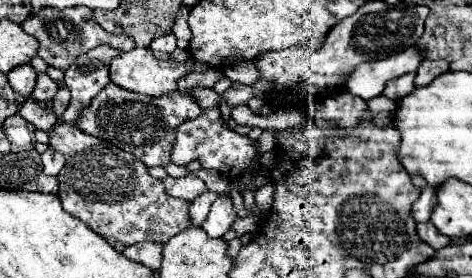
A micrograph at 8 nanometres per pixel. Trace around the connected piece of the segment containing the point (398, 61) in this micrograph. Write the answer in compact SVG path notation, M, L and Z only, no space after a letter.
M409 47L407 51L401 51L399 55L393 55L393 59L361 63L349 75L347 91L353 95L359 95L363 99L373 99L383 93L385 83L389 79L395 79L409 71L417 71L419 63L421 63L421 59L419 59L417 47Z

